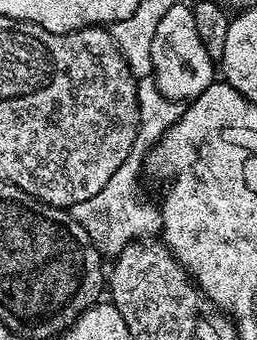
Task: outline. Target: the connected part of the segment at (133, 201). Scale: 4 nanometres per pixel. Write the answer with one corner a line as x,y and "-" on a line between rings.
126,160
105,182
107,192
101,189
103,196
93,194
93,198
85,198
85,202
77,202
69,210
74,220
85,229
89,238
94,242
95,249
104,258
120,256
125,246
142,241
160,231
163,226
163,218
158,207
155,208
147,200
135,196
135,179
141,176
141,170
136,168
135,160

